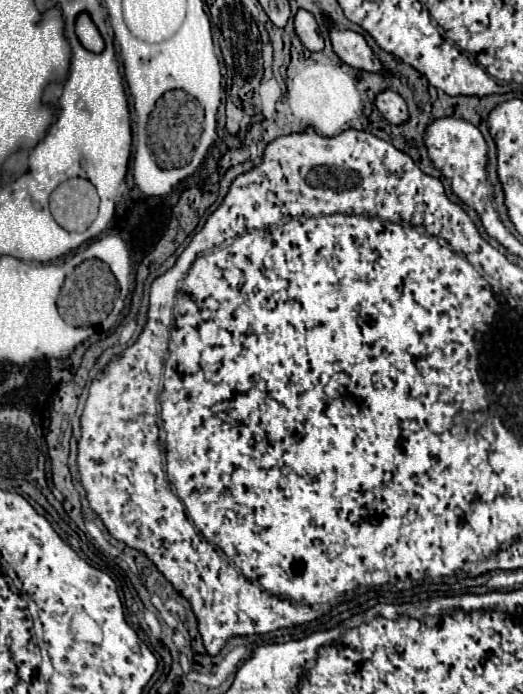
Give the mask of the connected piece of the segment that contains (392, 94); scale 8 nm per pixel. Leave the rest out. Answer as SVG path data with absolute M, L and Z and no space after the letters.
M382 91L376 97L376 107L378 111L392 123L392 125L402 125L408 121L408 109L406 101L396 93L396 91Z

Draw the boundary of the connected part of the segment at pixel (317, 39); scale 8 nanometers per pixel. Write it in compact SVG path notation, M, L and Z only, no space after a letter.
M300 9L294 17L294 27L306 49L310 49L310 51L324 49L324 39L320 37L320 31L318 31L318 21L310 11Z

